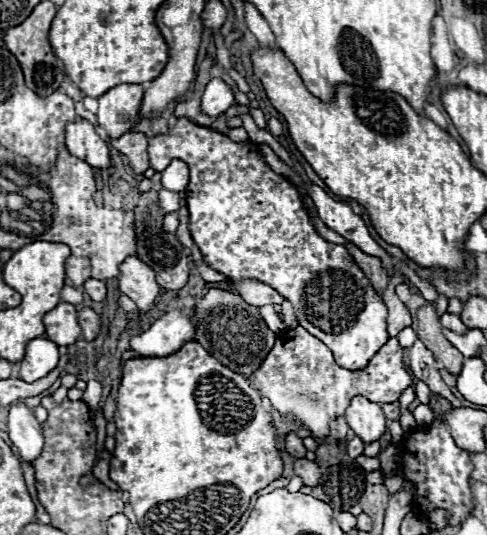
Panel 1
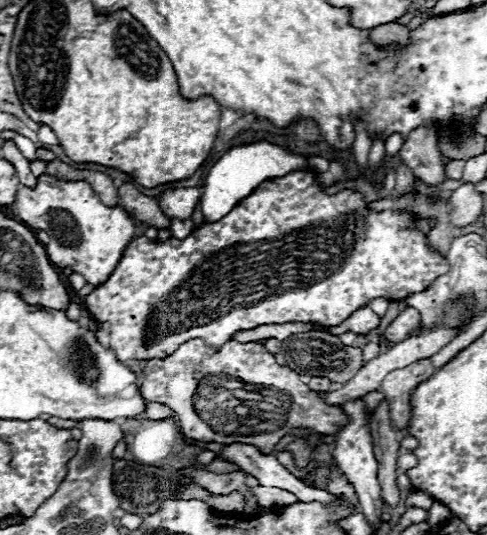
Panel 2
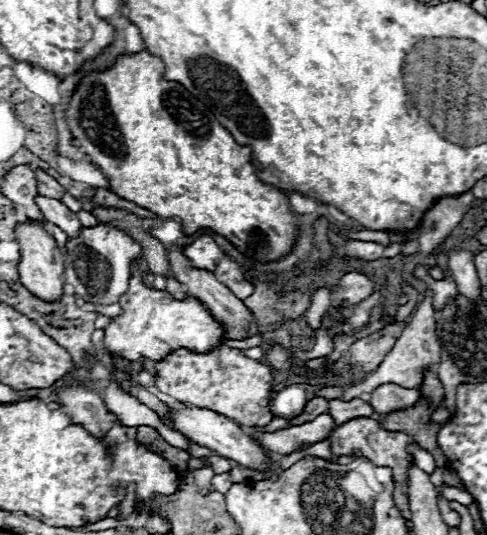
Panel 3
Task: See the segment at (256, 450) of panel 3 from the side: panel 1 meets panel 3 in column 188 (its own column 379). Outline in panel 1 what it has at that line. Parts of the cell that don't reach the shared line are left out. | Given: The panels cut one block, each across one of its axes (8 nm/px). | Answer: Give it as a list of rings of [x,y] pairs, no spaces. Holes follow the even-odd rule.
[[[356,396],[350,402],[344,416],[346,416],[348,426],[356,432],[356,436],[364,444],[380,440],[380,436],[386,432],[386,418],[384,418],[382,406],[368,402],[362,396]]]

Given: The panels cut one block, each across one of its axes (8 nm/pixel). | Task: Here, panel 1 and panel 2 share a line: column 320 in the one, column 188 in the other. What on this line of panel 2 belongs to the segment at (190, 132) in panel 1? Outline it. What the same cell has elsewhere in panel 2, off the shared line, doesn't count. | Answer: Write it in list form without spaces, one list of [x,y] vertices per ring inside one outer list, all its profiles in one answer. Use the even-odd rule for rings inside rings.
[[[290,172],[290,174],[286,174],[286,176],[282,176],[282,178],[278,178],[278,180],[268,180],[268,182],[262,182],[246,200],[242,200],[230,214],[226,214],[222,220],[218,220],[218,222],[212,222],[212,224],[202,224],[198,230],[194,230],[194,234],[192,236],[188,236],[186,240],[176,240],[176,238],[170,238],[170,240],[166,240],[166,242],[150,242],[146,236],[140,236],[140,238],[134,238],[128,246],[126,246],[126,250],[124,250],[124,254],[122,254],[122,258],[120,258],[120,262],[118,262],[118,266],[114,268],[114,272],[110,274],[110,278],[104,282],[104,284],[100,284],[100,286],[96,286],[94,288],[94,292],[90,294],[90,296],[86,296],[86,306],[88,306],[88,310],[92,312],[92,316],[98,320],[98,322],[108,322],[108,326],[110,326],[110,346],[112,346],[112,350],[114,350],[114,354],[116,354],[116,358],[118,360],[152,360],[152,358],[166,358],[166,356],[170,356],[170,354],[174,354],[176,350],[178,350],[178,346],[180,344],[184,344],[186,340],[192,340],[192,338],[200,338],[200,340],[204,340],[206,344],[210,344],[212,348],[222,348],[222,344],[226,344],[226,342],[230,342],[232,340],[232,336],[236,334],[236,332],[240,332],[240,330],[250,330],[250,328],[256,328],[256,326],[262,326],[262,324],[286,324],[286,322],[304,322],[304,324],[308,324],[308,322],[312,322],[312,324],[316,324],[316,326],[326,326],[326,328],[330,328],[330,326],[338,326],[338,324],[342,324],[354,310],[358,310],[358,308],[362,308],[362,306],[366,306],[370,300],[374,300],[374,298],[388,298],[388,300],[404,300],[406,296],[410,296],[410,294],[414,294],[414,292],[422,292],[422,290],[426,290],[438,276],[442,276],[442,274],[446,274],[448,272],[448,260],[446,258],[442,258],[438,252],[432,252],[430,248],[428,248],[428,244],[426,244],[426,236],[420,232],[420,228],[418,228],[418,224],[416,224],[416,220],[418,218],[412,218],[412,216],[408,216],[408,214],[400,214],[400,212],[390,212],[390,210],[384,210],[384,212],[372,212],[372,210],[368,210],[368,204],[362,200],[362,194],[360,192],[350,192],[350,190],[342,190],[342,192],[338,192],[338,194],[334,194],[334,196],[328,196],[320,186],[318,186],[318,182],[316,182],[316,174],[314,172]]]

